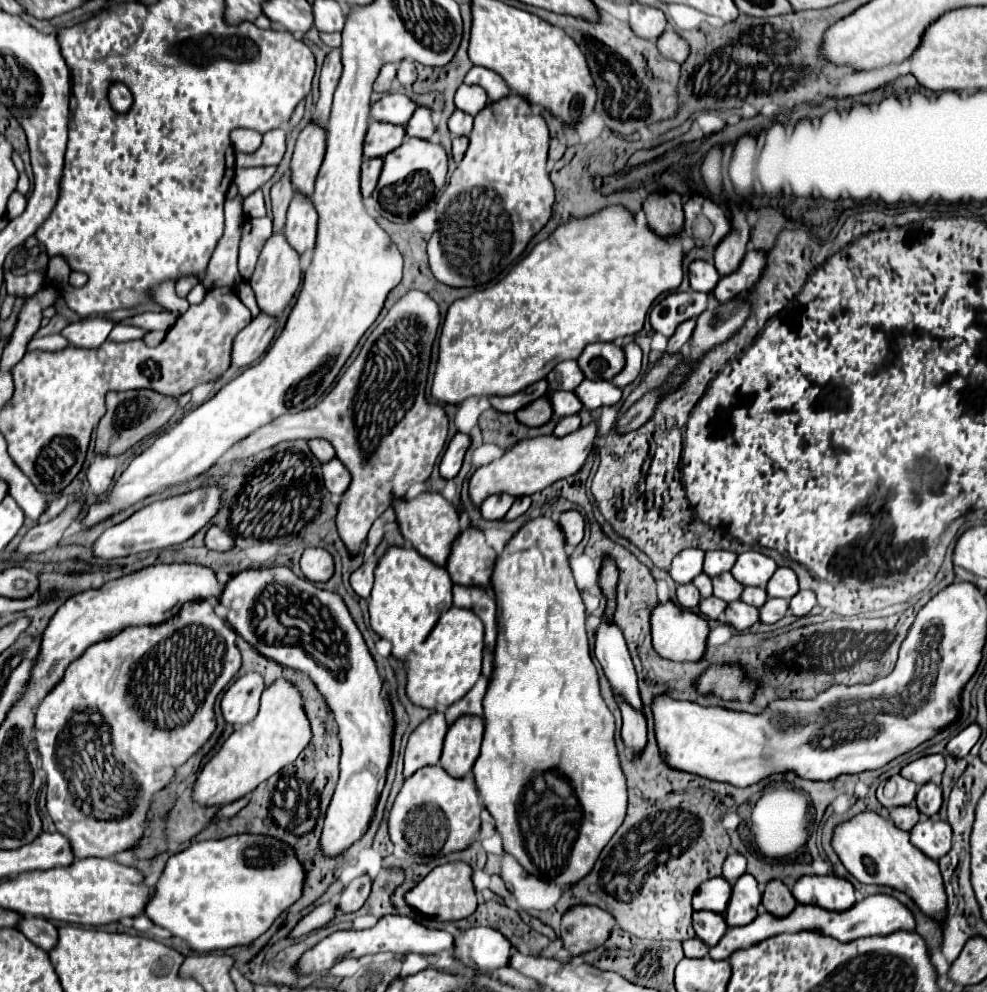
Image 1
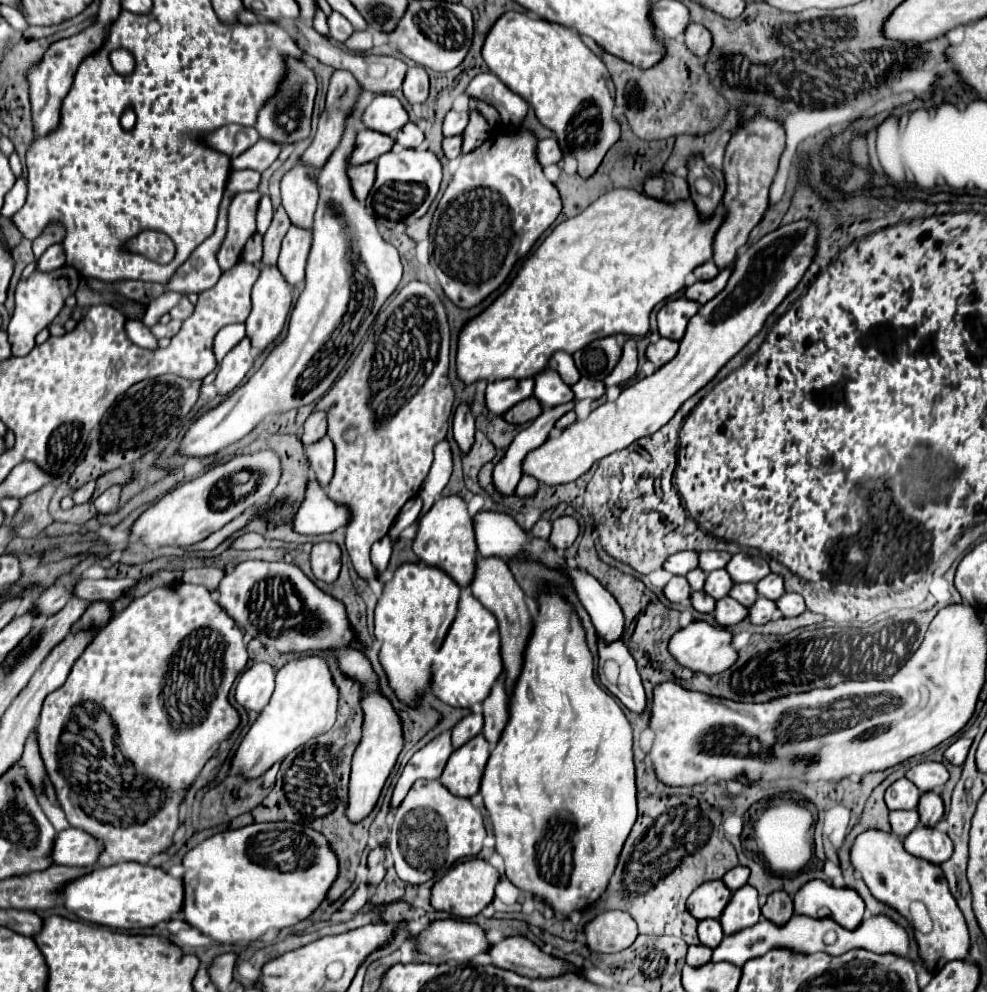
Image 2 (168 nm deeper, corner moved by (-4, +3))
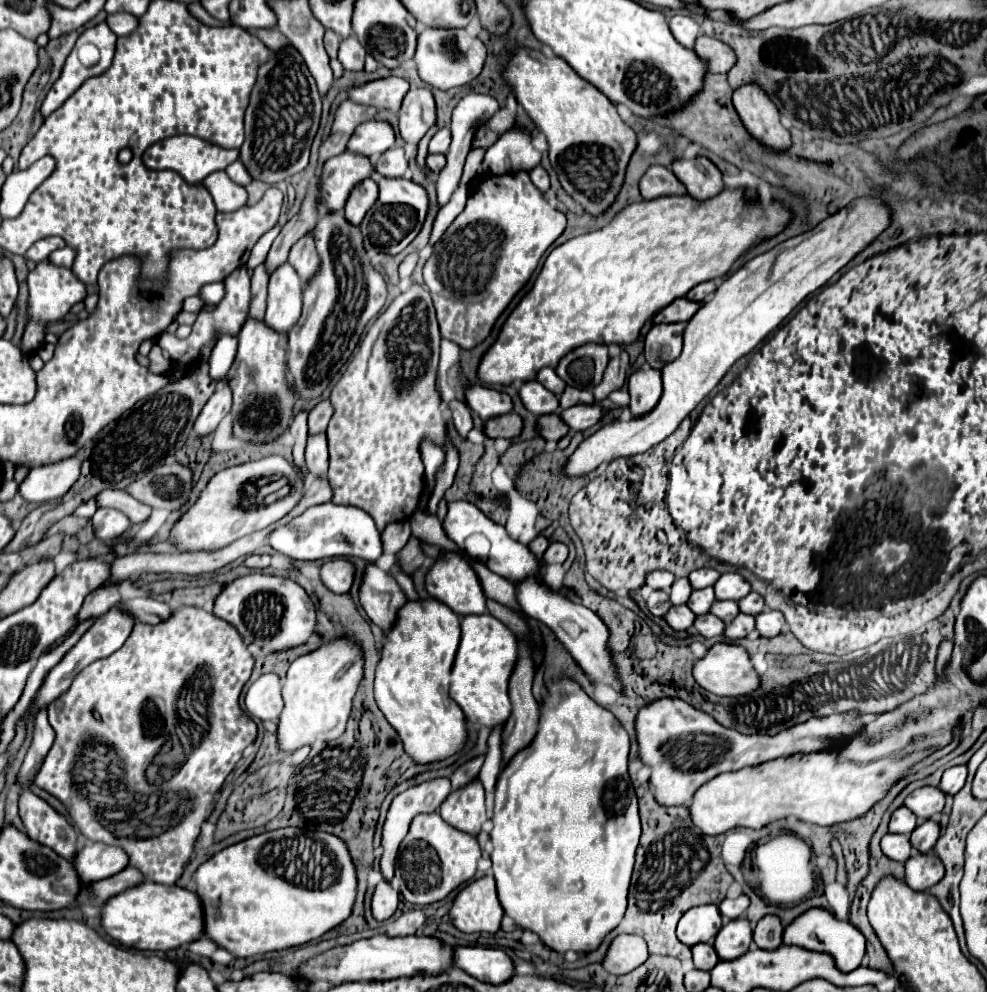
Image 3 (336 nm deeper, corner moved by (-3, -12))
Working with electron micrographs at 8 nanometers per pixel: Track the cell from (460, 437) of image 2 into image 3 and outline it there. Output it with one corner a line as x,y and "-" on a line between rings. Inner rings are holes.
452,400
452,402
448,402
448,408
452,410
452,422
454,422
458,434
462,438
466,438
466,434
472,430
472,416
470,416
468,406
460,400

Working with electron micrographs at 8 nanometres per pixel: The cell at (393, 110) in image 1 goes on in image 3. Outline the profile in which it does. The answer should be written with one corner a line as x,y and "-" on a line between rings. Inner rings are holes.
370,120
356,128
356,132
350,136
346,150
354,154
362,154
370,160
376,160
380,154
390,150
394,146
394,130
388,122

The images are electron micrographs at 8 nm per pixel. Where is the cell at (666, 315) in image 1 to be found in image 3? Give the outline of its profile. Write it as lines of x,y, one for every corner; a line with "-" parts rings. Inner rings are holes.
684,322
656,324
650,328
644,340
644,358
652,368
660,370
664,368
664,364
680,356
684,328
686,328

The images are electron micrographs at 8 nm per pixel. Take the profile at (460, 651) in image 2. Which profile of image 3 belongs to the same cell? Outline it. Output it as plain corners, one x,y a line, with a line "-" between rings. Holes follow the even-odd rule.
470,614
462,618
462,640
456,652
450,696
460,704
466,718
474,724
496,728
506,724
512,704
508,696
508,680
518,660
518,640
500,620
490,614

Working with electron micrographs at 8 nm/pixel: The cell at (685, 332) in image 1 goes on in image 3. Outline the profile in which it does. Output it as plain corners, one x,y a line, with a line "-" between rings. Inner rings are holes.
642,368
628,378
628,394
630,394
630,414
644,416
650,412
662,394
662,374
654,368

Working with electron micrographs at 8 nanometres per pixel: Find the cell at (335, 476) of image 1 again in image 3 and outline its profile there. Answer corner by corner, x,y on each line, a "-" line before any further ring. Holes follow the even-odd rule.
320,432
316,436
312,436
312,434
308,436
304,458
306,458
306,468
312,474
322,476
328,472
328,442
326,442
324,432

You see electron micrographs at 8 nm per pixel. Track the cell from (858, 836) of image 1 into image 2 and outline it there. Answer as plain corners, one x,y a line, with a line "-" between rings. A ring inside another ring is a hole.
867,829
855,839
851,847
851,865
857,873
861,873
861,879
871,889
871,893
879,901
895,907
901,915
905,917
909,915
911,901
925,903
929,917
933,921
933,931
917,933
917,943
919,943
919,953
925,959
929,971
939,973
945,963
953,959
967,959
967,951
969,951
967,925
961,909
957,907
953,895
949,893
949,885
939,865
913,857
911,853
905,851
903,841
899,841
895,833
887,833
881,829

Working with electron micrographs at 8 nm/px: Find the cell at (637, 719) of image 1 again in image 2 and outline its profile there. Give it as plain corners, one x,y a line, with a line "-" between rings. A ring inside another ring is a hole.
599,641
599,679
601,683
633,713
645,711
645,693
641,685
641,677
637,665
623,645
623,641
615,641
613,645
605,645
-
607,667
615,667
607,671

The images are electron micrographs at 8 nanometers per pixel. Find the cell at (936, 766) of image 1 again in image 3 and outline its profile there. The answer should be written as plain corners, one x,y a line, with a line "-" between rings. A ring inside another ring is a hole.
924,786
914,790
908,798
906,798
906,806
916,814
918,824
932,820
934,816
938,816
944,808
944,794
940,792
940,788
932,788
932,786

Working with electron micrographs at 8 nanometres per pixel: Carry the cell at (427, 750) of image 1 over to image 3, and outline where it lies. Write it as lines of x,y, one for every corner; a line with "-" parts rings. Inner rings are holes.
436,778
436,780
424,782
420,786
414,786
412,790
406,790
406,792
398,794
392,800
392,806
388,810
388,818
386,818
386,824
384,824
384,830
382,830
382,848
384,848
384,854
382,854
382,860
380,860
380,868
382,868
382,874
384,874
386,880
392,880
392,876
394,876
396,854
398,854
398,848
400,848
404,836
408,834
408,828
412,824
412,816
424,814
424,812
436,812
440,808
440,804
448,798
450,792
452,792
450,780
448,778

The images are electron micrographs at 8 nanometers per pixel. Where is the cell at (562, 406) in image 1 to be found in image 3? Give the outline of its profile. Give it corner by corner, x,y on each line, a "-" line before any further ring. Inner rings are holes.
528,380
522,384
520,388
520,400
526,406
526,410
530,410
536,416
544,416
544,414
552,414
558,410
558,398
548,392
540,382
536,380

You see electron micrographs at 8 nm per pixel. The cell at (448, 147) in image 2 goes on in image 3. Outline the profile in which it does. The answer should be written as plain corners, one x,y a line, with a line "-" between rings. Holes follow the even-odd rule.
428,154
428,156
426,156
426,166
428,166
434,174
438,174
438,172
444,168
444,164
446,164
446,156
444,156
444,154

